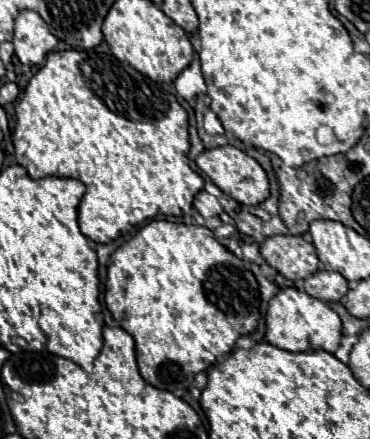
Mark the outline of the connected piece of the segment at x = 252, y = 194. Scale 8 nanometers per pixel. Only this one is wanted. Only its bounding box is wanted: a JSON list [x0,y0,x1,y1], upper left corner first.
[196,147,270,205]

